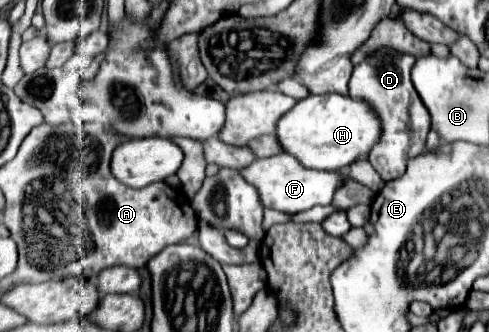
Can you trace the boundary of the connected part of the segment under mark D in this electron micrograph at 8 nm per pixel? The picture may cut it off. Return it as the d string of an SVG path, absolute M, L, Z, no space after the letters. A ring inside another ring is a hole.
M380 48L378 52L366 56L366 60L354 68L350 78L350 96L354 100L368 102L380 120L382 134L378 144L372 146L368 160L386 182L404 174L412 150L420 154L426 148L426 136L430 130L430 112L426 110L426 106L422 104L420 96L412 86L410 80L412 66L414 56Z

